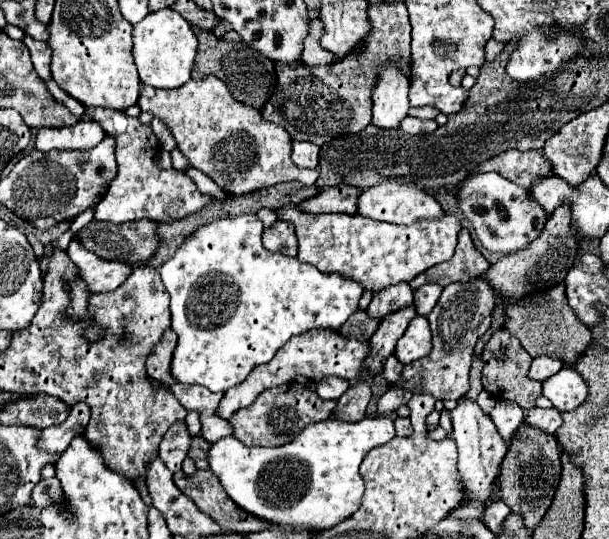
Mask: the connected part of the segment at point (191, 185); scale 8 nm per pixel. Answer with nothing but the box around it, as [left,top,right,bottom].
[85,108,213,224]

